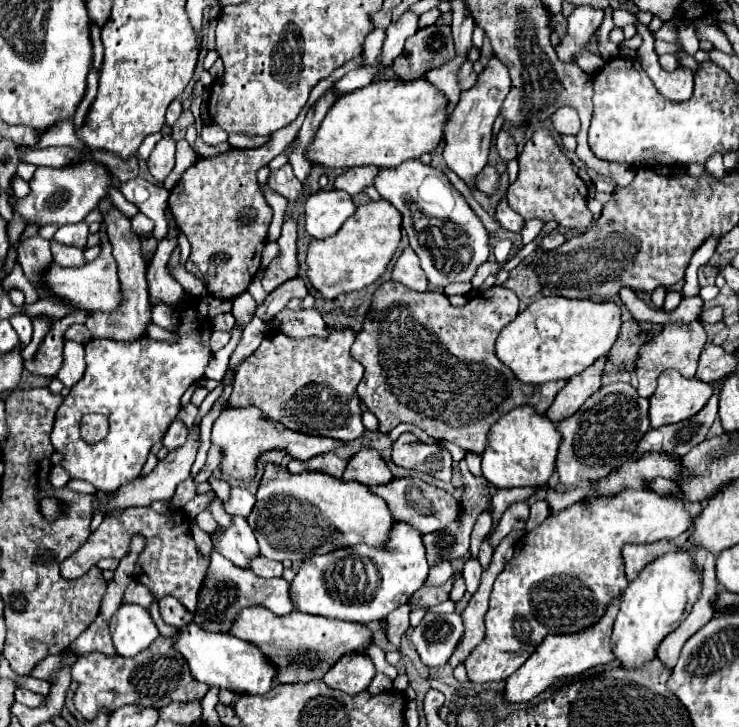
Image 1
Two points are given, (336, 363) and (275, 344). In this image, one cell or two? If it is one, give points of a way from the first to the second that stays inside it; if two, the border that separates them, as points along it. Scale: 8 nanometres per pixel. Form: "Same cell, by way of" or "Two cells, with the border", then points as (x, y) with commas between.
Same cell, by way of (310, 349)

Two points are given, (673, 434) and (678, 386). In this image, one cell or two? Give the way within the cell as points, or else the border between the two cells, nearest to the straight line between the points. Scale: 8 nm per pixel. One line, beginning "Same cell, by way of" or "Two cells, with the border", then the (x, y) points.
Two cells, with the border (651, 428), (680, 423), (680, 421), (687, 421), (695, 417), (708, 404), (710, 397), (714, 395), (714, 384)

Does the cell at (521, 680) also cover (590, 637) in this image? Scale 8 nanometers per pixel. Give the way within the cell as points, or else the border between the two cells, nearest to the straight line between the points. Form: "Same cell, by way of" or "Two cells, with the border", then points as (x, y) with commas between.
Same cell, by way of (531, 671)

